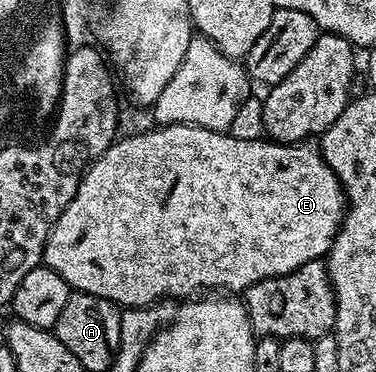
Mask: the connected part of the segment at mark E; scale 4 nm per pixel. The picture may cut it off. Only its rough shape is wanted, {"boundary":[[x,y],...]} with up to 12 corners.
{"boundary":[[121,135],[43,267],[121,309],[327,257],[312,142]]}

